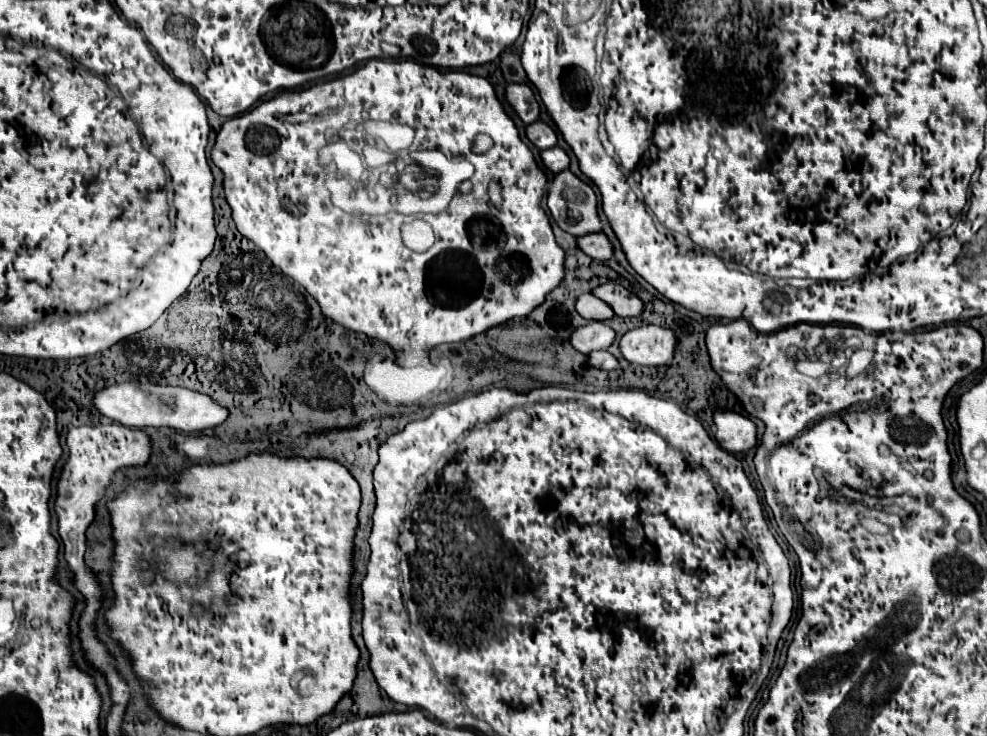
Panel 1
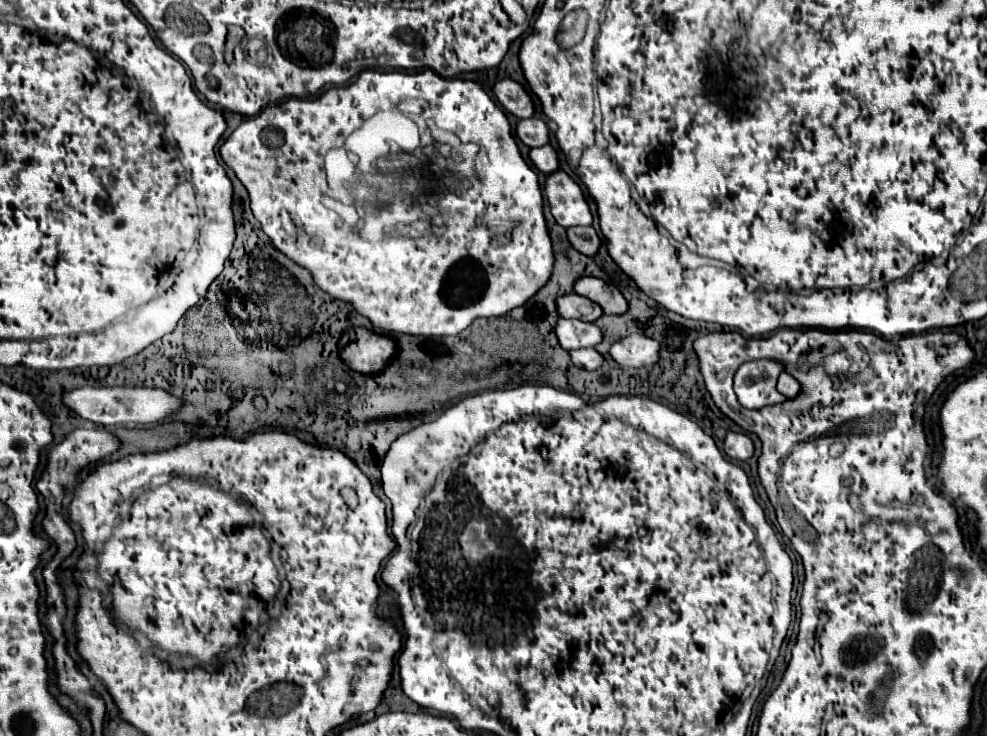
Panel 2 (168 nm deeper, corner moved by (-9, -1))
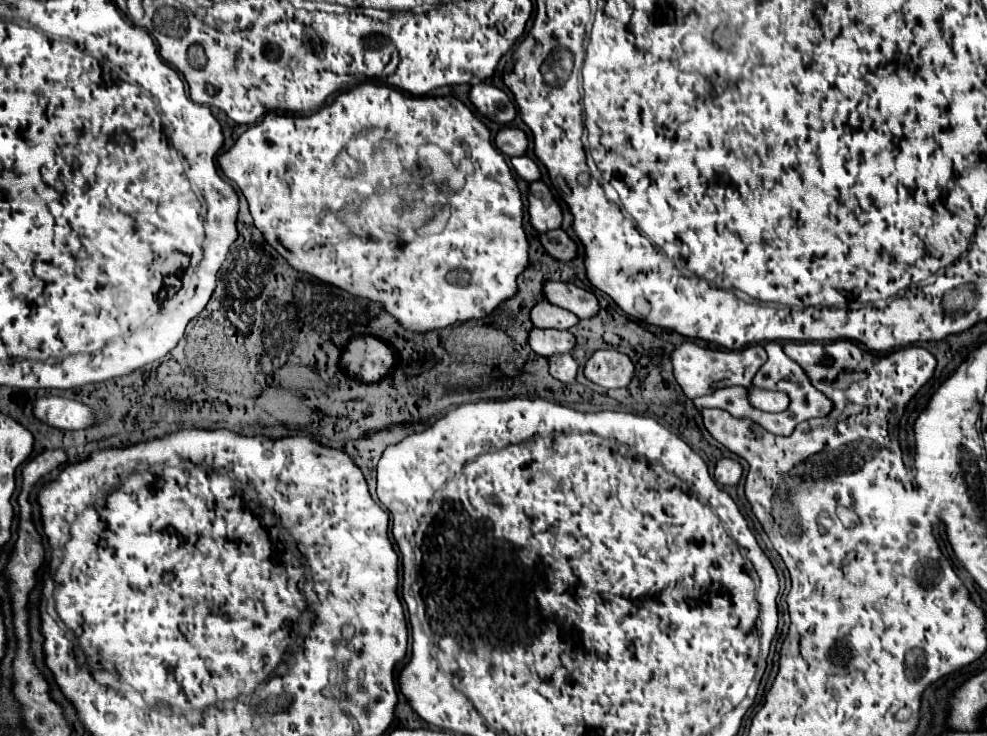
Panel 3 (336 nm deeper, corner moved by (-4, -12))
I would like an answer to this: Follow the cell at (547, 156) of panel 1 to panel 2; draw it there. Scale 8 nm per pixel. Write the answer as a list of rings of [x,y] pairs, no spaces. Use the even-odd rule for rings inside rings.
[[[540,146],[540,148],[532,148],[530,150],[530,158],[534,162],[534,166],[544,172],[544,174],[550,174],[550,172],[556,172],[560,168],[560,162],[558,162],[558,152],[552,148],[552,146]]]

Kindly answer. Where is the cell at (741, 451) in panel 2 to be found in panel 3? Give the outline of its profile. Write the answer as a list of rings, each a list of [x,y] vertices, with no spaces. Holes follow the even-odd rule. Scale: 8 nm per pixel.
[[[721,459],[715,465],[713,477],[719,485],[737,485],[741,479],[741,473],[743,473],[743,469],[735,459]]]

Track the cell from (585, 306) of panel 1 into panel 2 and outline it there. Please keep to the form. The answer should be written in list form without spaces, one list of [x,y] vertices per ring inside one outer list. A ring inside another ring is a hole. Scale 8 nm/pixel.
[[[566,294],[558,298],[558,312],[562,318],[576,318],[582,322],[596,322],[604,312],[586,296]]]

